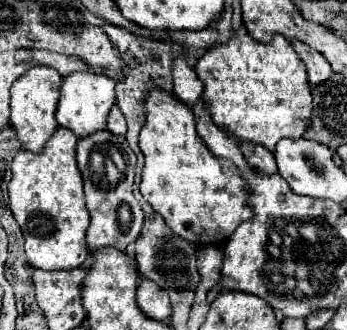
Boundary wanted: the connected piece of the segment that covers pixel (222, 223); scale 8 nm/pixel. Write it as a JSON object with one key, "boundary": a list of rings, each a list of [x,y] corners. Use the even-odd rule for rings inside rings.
{"boundary":[[[163,88],[149,90],[145,102],[145,126],[139,134],[139,146],[145,154],[145,168],[143,168],[143,180],[141,180],[141,194],[151,204],[155,212],[163,216],[167,226],[185,238],[191,244],[197,246],[209,246],[209,244],[225,244],[227,238],[233,234],[233,230],[251,218],[251,212],[247,210],[247,196],[243,190],[243,180],[239,178],[235,166],[231,162],[217,160],[207,146],[203,146],[197,130],[195,130],[195,118],[187,104],[183,104],[177,96],[165,92]]]}

